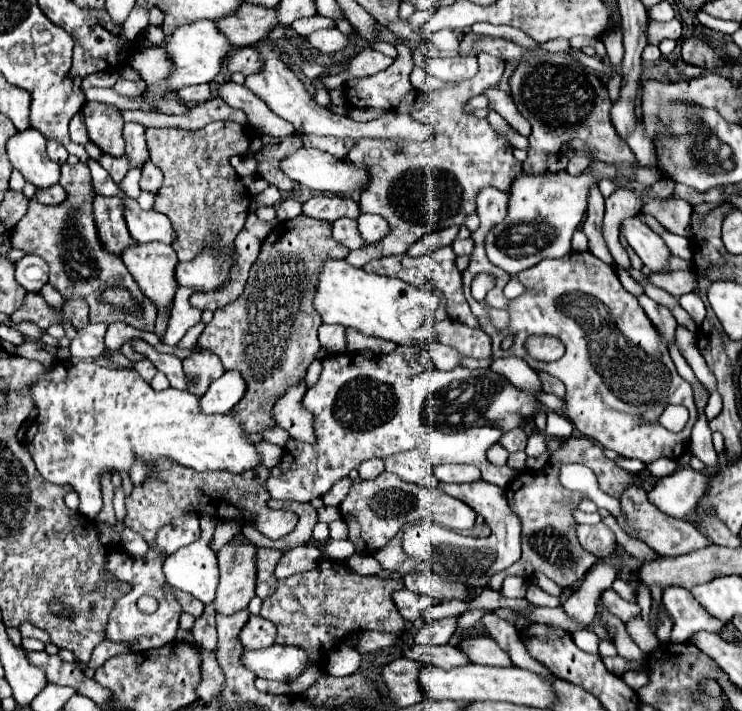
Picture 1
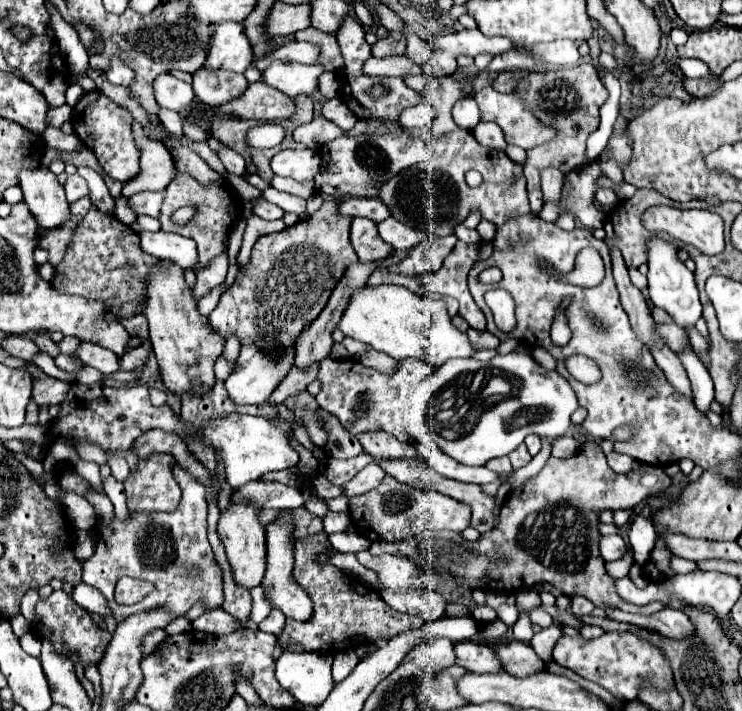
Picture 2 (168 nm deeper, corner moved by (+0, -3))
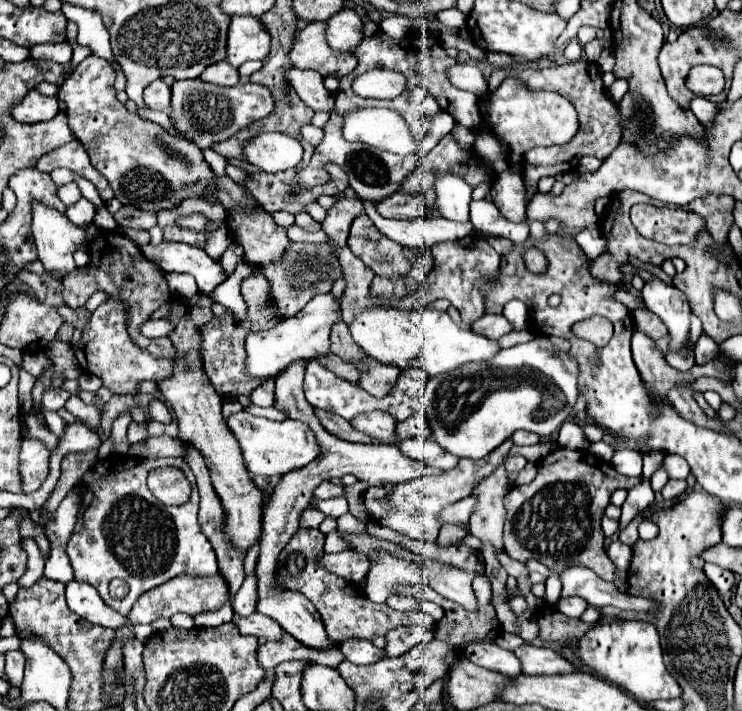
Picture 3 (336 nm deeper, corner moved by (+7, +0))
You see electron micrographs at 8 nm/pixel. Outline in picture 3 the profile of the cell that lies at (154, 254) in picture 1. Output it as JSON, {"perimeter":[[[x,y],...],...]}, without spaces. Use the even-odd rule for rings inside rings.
{"perimeter":[[[195,295],[187,305],[173,305],[171,319],[177,327],[169,335],[177,349],[177,359],[175,359],[175,375],[161,381],[161,393],[165,403],[175,411],[177,421],[179,421],[179,439],[187,441],[205,459],[205,465],[211,473],[211,483],[215,491],[219,493],[219,499],[225,509],[225,533],[229,535],[229,541],[243,549],[249,551],[251,545],[259,539],[261,533],[261,493],[255,487],[253,479],[247,473],[247,467],[243,465],[243,455],[239,453],[239,443],[235,437],[231,437],[231,431],[227,423],[221,417],[221,403],[223,399],[215,393],[211,381],[205,375],[203,361],[199,355],[199,345],[201,345],[201,335],[199,329],[203,323],[213,319],[211,311],[213,301],[203,295]],[[183,353],[183,359],[181,359]]]}

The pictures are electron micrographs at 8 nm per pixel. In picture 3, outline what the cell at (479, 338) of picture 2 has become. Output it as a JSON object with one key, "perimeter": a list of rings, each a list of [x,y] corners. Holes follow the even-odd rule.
{"perimeter":[[[483,315],[481,319],[477,319],[473,323],[471,329],[489,339],[499,339],[499,337],[507,335],[509,331],[513,331],[513,325],[503,315]]]}

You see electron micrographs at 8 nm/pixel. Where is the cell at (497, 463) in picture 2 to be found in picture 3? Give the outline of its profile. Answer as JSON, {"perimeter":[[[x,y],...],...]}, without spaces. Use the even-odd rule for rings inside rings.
{"perimeter":[[[507,439],[503,441],[503,445],[499,445],[497,449],[493,449],[493,453],[489,453],[487,457],[479,459],[479,461],[471,461],[471,459],[459,459],[459,465],[455,469],[443,471],[441,475],[435,477],[421,477],[415,481],[407,481],[407,483],[399,483],[393,487],[369,487],[363,495],[365,507],[371,513],[373,521],[387,525],[411,539],[417,541],[427,541],[427,543],[435,543],[437,535],[439,535],[439,513],[443,507],[471,495],[471,489],[489,473],[493,473],[505,459],[507,451],[511,449],[513,441]]]}

